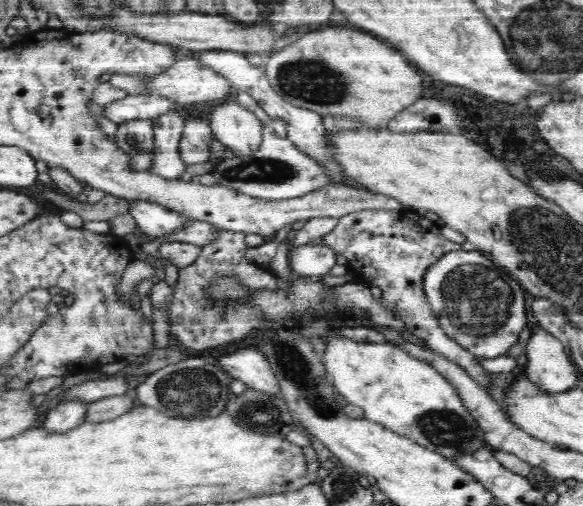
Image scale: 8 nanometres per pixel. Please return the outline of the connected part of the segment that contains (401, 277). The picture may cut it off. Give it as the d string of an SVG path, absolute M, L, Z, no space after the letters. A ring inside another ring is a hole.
M404 209L401 211L362 211L361 213L340 217L336 228L333 228L328 234L322 236L322 242L324 245L331 246L337 255L340 254L342 258L346 258L348 273L355 277L355 282L361 282L365 286L368 286L368 288L376 286L376 288L382 290L383 294L380 302L386 309L392 312L394 318L400 320L400 322L404 322L405 329L412 336L424 340L434 352L443 354L450 362L462 367L466 371L466 374L470 376L470 380L474 381L474 384L478 385L478 388L486 390L486 393L490 395L490 392L494 390L492 376L496 373L488 372L480 364L475 354L472 354L470 350L458 344L458 341L450 338L450 335L445 333L445 330L439 323L437 314L430 305L425 291L425 276L428 274L430 268L436 265L448 253L462 250L462 244L447 240L442 235L441 226L436 221L419 215L413 209Z

